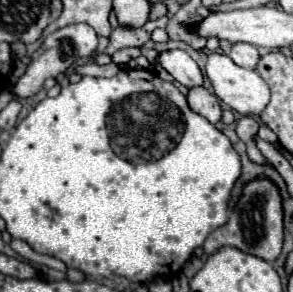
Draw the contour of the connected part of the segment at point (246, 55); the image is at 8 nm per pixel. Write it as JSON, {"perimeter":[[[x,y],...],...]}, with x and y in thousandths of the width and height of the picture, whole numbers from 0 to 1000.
{"perimeter":[[[799,151],[792,158],[792,178],[785,178],[785,199],[812,226],[867,240],[874,219],[881,219],[881,205],[887,205],[887,185],[881,185],[874,158],[860,158],[860,151]]]}

